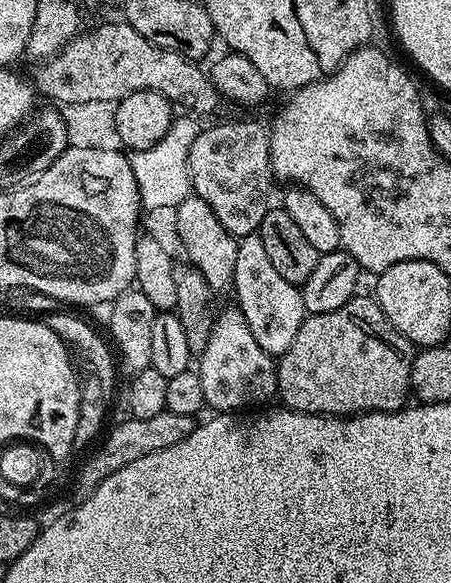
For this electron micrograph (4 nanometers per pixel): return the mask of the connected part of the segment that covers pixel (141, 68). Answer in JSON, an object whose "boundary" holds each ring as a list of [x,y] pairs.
{"boundary":[[[118,20],[118,22],[109,22],[106,26],[97,26],[90,34],[85,32],[78,32],[57,54],[46,57],[46,62],[38,68],[34,74],[31,74],[31,81],[34,91],[38,95],[41,94],[45,98],[50,98],[50,103],[60,104],[62,107],[71,104],[82,104],[88,101],[113,101],[118,103],[122,98],[131,96],[131,92],[143,92],[144,90],[150,90],[151,92],[159,92],[164,98],[168,98],[170,102],[176,104],[178,107],[186,106],[186,111],[192,112],[194,115],[202,116],[201,114],[213,114],[217,110],[217,102],[219,103],[219,95],[217,90],[213,87],[212,77],[208,73],[205,74],[200,70],[198,63],[191,58],[184,58],[179,56],[179,52],[171,52],[167,48],[159,48],[155,44],[151,44],[151,40],[143,40],[143,36],[139,36],[139,32],[135,32],[135,28],[131,28],[129,23],[124,20]]]}

